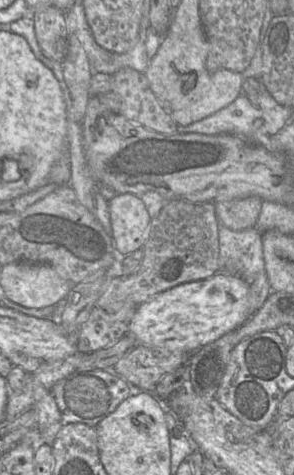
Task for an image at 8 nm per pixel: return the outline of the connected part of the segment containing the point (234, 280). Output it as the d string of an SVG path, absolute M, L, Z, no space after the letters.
M217 272L204 280L179 284L140 304L130 322L129 334L135 337L138 345L193 353L236 330L252 316L250 315L248 293L249 282L226 272Z

